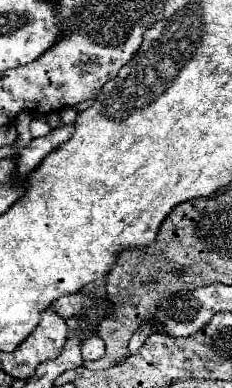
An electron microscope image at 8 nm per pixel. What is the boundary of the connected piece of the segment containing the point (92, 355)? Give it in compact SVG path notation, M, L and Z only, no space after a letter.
M94 336L94 338L88 338L84 340L82 344L82 358L88 362L88 360L98 360L104 356L104 342L102 338Z

